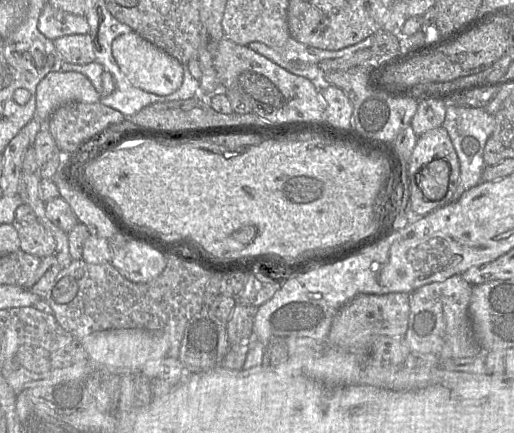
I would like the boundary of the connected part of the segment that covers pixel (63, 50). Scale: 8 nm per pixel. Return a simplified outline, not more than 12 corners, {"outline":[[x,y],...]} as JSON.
{"outline":[[89,33],[66,35],[53,42],[65,62],[95,61]]}

